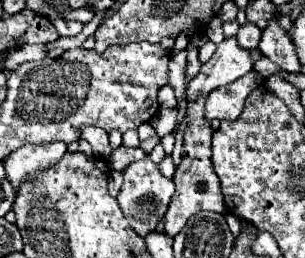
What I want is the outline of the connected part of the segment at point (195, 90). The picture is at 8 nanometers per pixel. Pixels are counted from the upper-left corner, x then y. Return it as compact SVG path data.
M225 38L221 44L217 44L211 60L205 62L199 74L189 82L187 100L193 102L199 96L207 96L211 90L235 82L251 68L253 62L249 58L249 50L243 50L235 38Z

